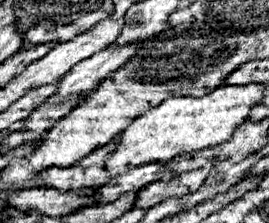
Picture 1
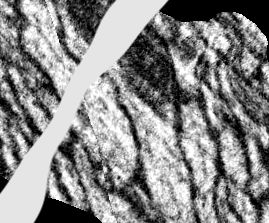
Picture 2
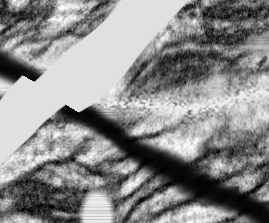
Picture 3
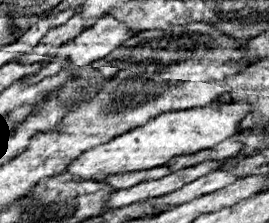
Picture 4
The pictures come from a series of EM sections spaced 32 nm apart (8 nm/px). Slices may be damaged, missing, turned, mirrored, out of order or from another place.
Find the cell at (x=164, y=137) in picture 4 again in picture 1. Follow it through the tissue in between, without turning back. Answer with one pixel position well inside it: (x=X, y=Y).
(x=182, y=125)

